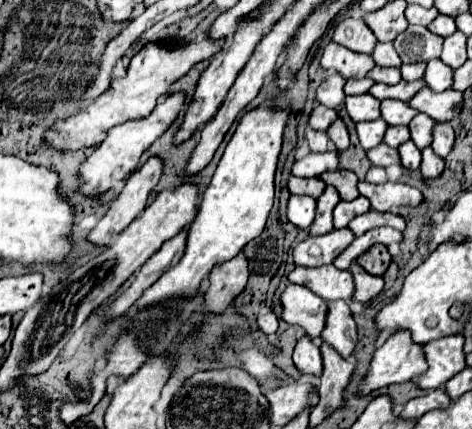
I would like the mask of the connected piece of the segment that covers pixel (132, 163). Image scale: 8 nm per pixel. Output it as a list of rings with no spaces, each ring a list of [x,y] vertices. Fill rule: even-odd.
[[[178,91],[178,93],[172,93],[168,95],[164,101],[160,101],[154,111],[144,117],[144,119],[132,119],[124,125],[118,125],[114,127],[112,131],[108,131],[106,139],[98,145],[98,149],[84,161],[84,165],[80,167],[80,177],[82,177],[82,193],[86,195],[100,195],[100,193],[106,193],[114,181],[118,179],[126,179],[138,165],[142,153],[158,139],[166,133],[166,129],[176,121],[180,109],[184,107],[186,103],[186,93]]]

